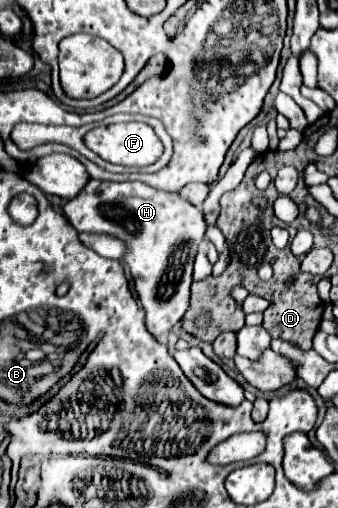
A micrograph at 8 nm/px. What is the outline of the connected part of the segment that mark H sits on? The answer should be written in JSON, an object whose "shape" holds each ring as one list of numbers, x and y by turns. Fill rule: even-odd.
{"shape":[[91,179,87,187,63,207,69,223,77,231,97,231,97,233,109,233,121,237,129,245,129,253,125,255,125,263,131,269,133,283,137,289,137,295,143,303,143,309,147,313,147,331,153,337,161,337,169,333,183,317,183,313,189,307,189,287,191,287,191,273,193,273,193,261,197,255,197,247,205,237,205,217,203,213,191,205,187,199,183,199,179,193,161,191,155,187,149,187,141,181,129,181,129,183,113,183,113,181,97,181]]}

